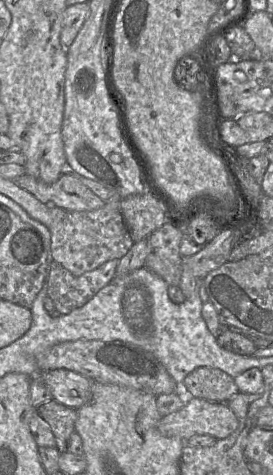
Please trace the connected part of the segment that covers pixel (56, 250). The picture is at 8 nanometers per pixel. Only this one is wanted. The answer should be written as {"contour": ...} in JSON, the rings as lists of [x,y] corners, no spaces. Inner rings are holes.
{"contour":[[[108,200],[102,208],[93,211],[67,211],[65,218],[60,222],[52,222],[49,231],[53,261],[58,262],[76,276],[92,271],[109,260],[121,259],[134,244],[120,211],[120,202],[116,200]]]}

